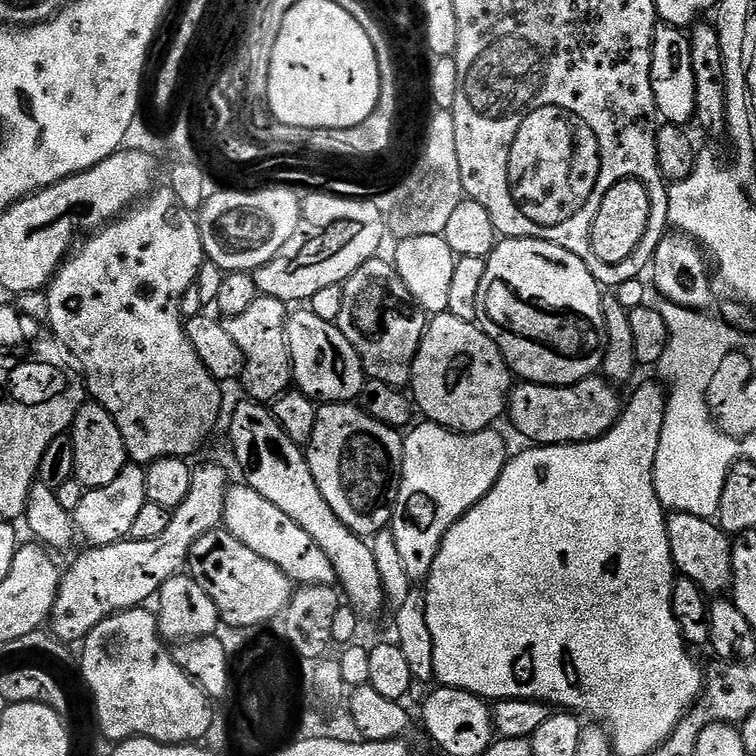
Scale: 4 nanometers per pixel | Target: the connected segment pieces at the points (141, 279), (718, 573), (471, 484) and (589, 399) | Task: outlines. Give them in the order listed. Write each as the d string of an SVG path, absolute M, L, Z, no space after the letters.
M170 186L153 191L143 202L124 213L123 216L107 223L103 228L91 233L69 255L68 259L60 266L59 272L46 289L48 297L48 318L55 337L68 349L69 353L78 361L82 369L83 379L86 381L86 392L95 403L102 405L114 418L114 422L120 427L120 433L124 439L124 445L128 451L129 461L141 466L147 466L160 460L163 456L191 457L191 452L196 452L204 444L204 439L216 428L220 420L220 388L221 385L206 370L202 358L190 346L190 338L186 331L185 321L180 314L182 294L194 287L200 268L206 263L202 238L200 237L200 225L197 217L178 202L174 190Z
M673 512L668 516L668 537L677 573L683 579L694 582L705 594L724 594L731 589L733 541L719 523L694 514Z
M432 421L413 425L403 437L403 464L400 475L399 496L393 509L390 530L401 555L402 566L414 582L425 581L433 568L441 542L450 526L454 525L492 489L510 456L505 438L496 428L472 433L456 433Z
M589 378L563 386L520 382L509 395L506 416L533 445L581 444L598 439L616 425L622 411L622 396L620 400L615 391L619 392L603 378Z

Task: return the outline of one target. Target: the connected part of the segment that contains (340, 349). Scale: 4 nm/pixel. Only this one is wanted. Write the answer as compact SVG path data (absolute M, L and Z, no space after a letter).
M310 310L293 311L288 318L288 353L292 356L294 384L320 404L346 404L360 395L366 373L360 356L336 324L322 322Z

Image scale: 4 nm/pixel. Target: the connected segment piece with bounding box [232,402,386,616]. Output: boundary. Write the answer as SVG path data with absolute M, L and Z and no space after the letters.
M260 402L243 403L232 412L232 448L236 451L236 460L244 471L243 479L248 487L274 502L282 514L290 514L290 518L294 518L294 522L298 522L298 526L302 526L302 530L322 546L326 558L330 558L334 566L347 603L348 600L352 603L358 615L378 615L386 608L386 601L382 574L378 572L378 562L374 562L371 543L350 531L338 514L330 510L326 498L322 498L322 490L318 490L318 482L314 482L314 474L310 474L305 449L288 437L271 411Z

